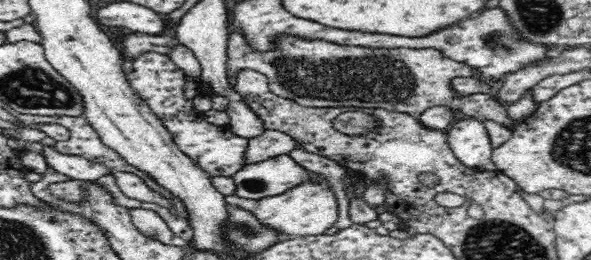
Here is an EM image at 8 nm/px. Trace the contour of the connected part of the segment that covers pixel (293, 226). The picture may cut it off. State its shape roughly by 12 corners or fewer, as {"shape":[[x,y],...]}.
{"shape":[[327,183],[228,205],[288,237],[323,235],[338,219]]}

